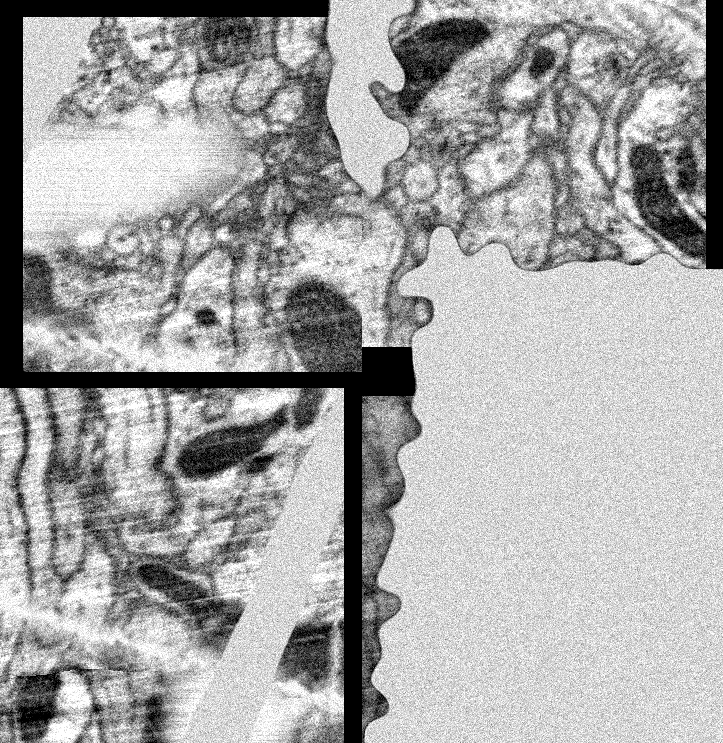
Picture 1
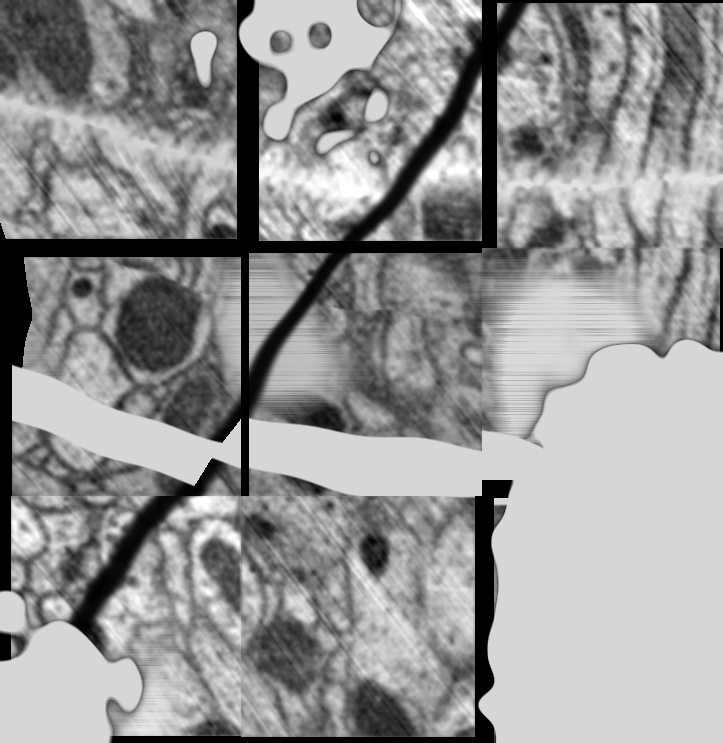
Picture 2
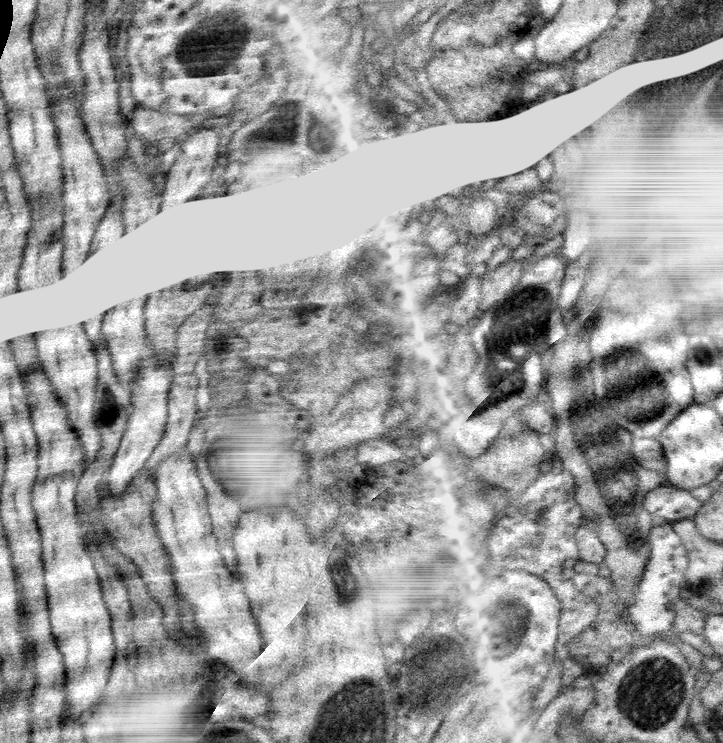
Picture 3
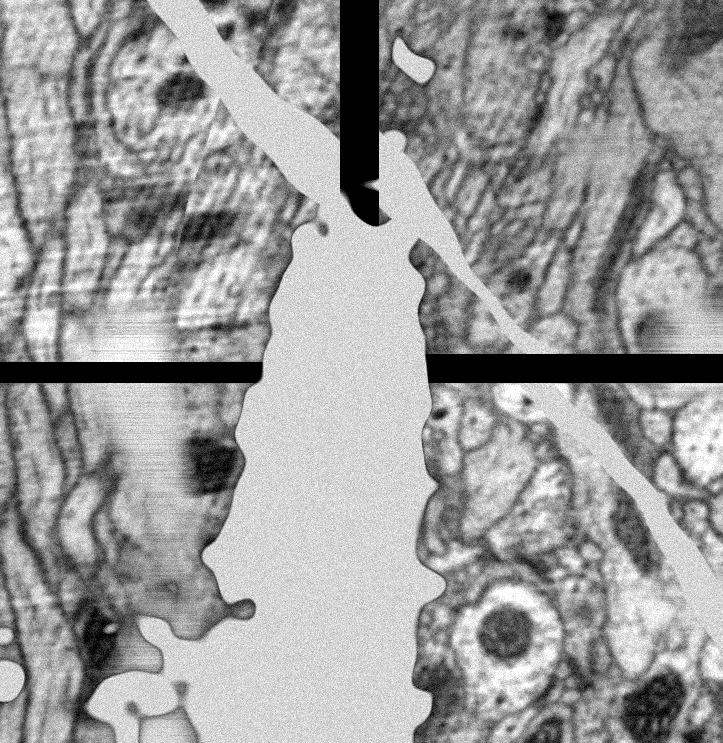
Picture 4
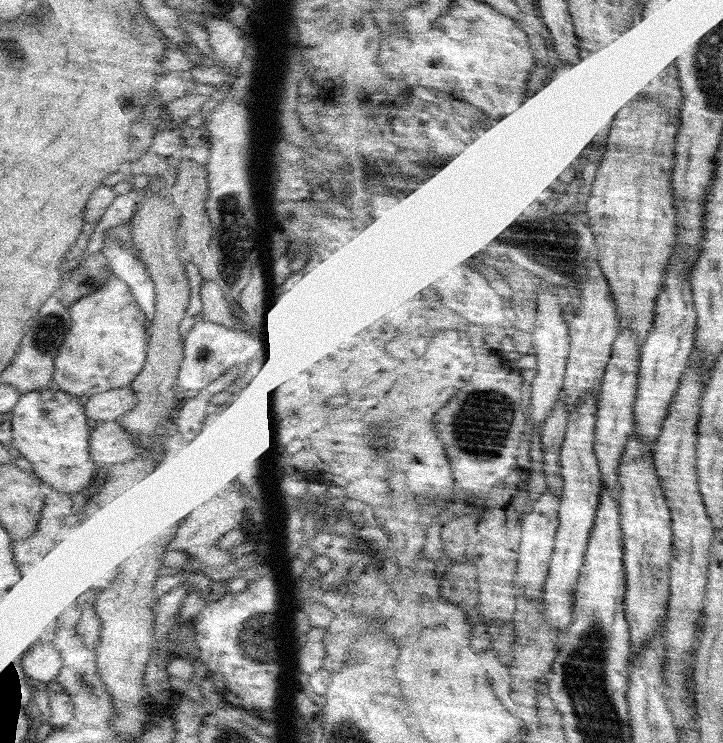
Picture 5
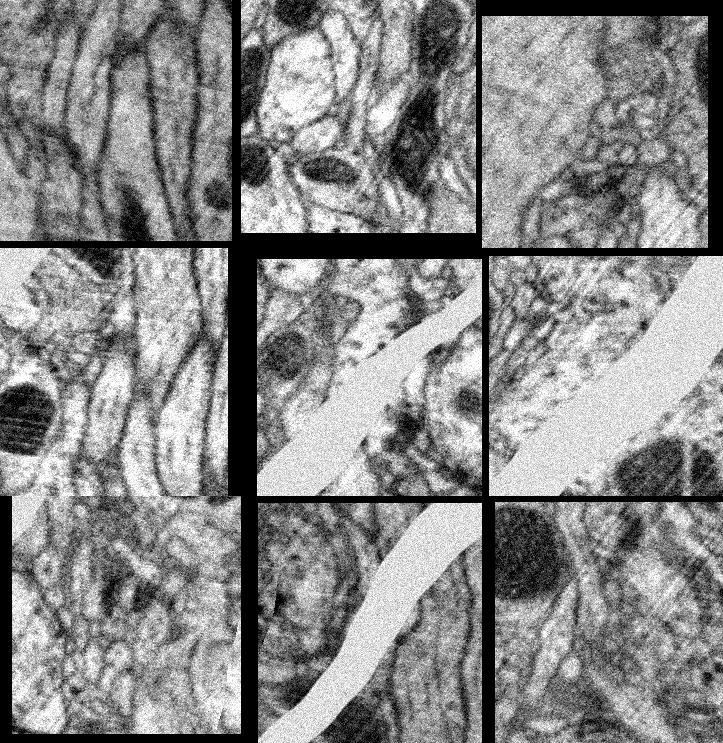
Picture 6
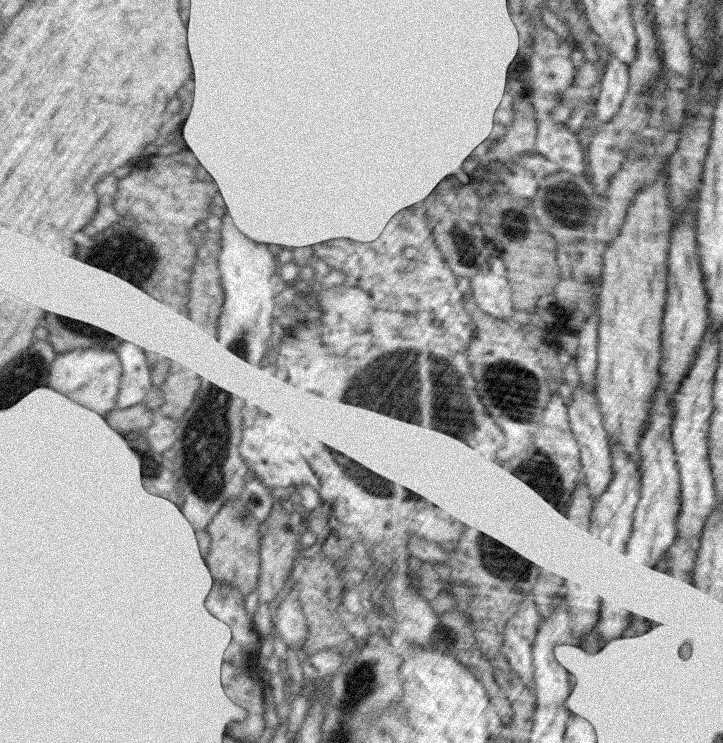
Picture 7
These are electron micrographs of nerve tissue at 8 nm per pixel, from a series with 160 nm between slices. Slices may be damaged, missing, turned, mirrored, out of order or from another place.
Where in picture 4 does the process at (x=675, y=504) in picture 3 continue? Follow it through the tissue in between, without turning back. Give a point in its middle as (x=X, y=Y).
(x=667, y=476)

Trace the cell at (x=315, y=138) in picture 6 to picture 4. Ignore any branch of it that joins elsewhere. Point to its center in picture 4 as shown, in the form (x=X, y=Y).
(x=657, y=426)

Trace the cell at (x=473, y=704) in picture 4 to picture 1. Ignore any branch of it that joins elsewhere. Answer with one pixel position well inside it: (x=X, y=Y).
(x=491, y=164)

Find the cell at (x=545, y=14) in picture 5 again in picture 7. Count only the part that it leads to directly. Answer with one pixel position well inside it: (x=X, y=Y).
(x=616, y=87)

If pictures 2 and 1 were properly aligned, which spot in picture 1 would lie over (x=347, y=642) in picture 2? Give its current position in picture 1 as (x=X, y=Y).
(x=362, y=218)

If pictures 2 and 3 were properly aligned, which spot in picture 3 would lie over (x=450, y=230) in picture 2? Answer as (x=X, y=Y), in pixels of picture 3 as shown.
(x=298, y=293)

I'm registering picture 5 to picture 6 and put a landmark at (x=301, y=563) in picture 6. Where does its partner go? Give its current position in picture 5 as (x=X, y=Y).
(x=487, y=49)

